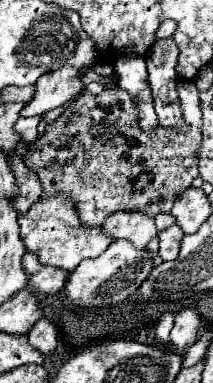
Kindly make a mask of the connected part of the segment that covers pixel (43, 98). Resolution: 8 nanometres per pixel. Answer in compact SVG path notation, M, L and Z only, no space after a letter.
M67 66L55 72L43 74L37 82L37 92L33 102L29 102L21 110L21 116L37 116L37 114L41 116L47 110L53 110L73 100L85 88L81 76L83 76L83 70L67 68Z

